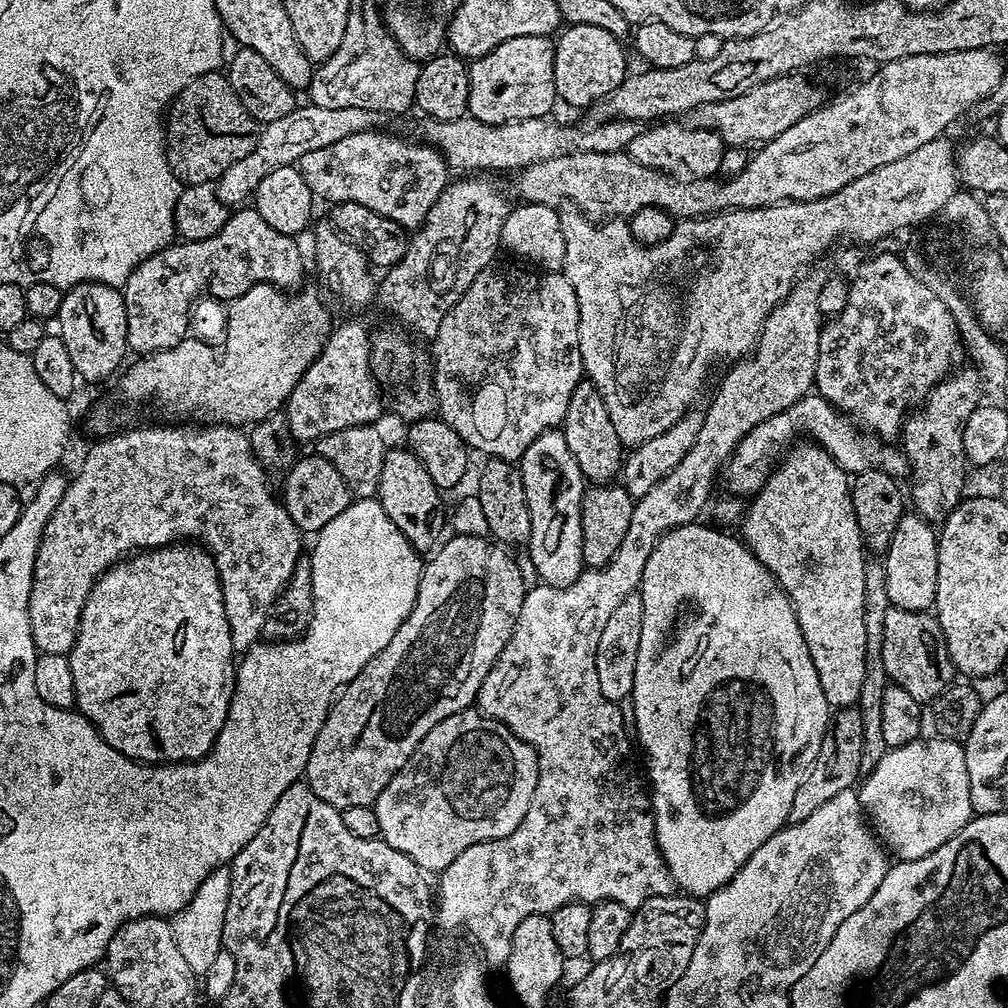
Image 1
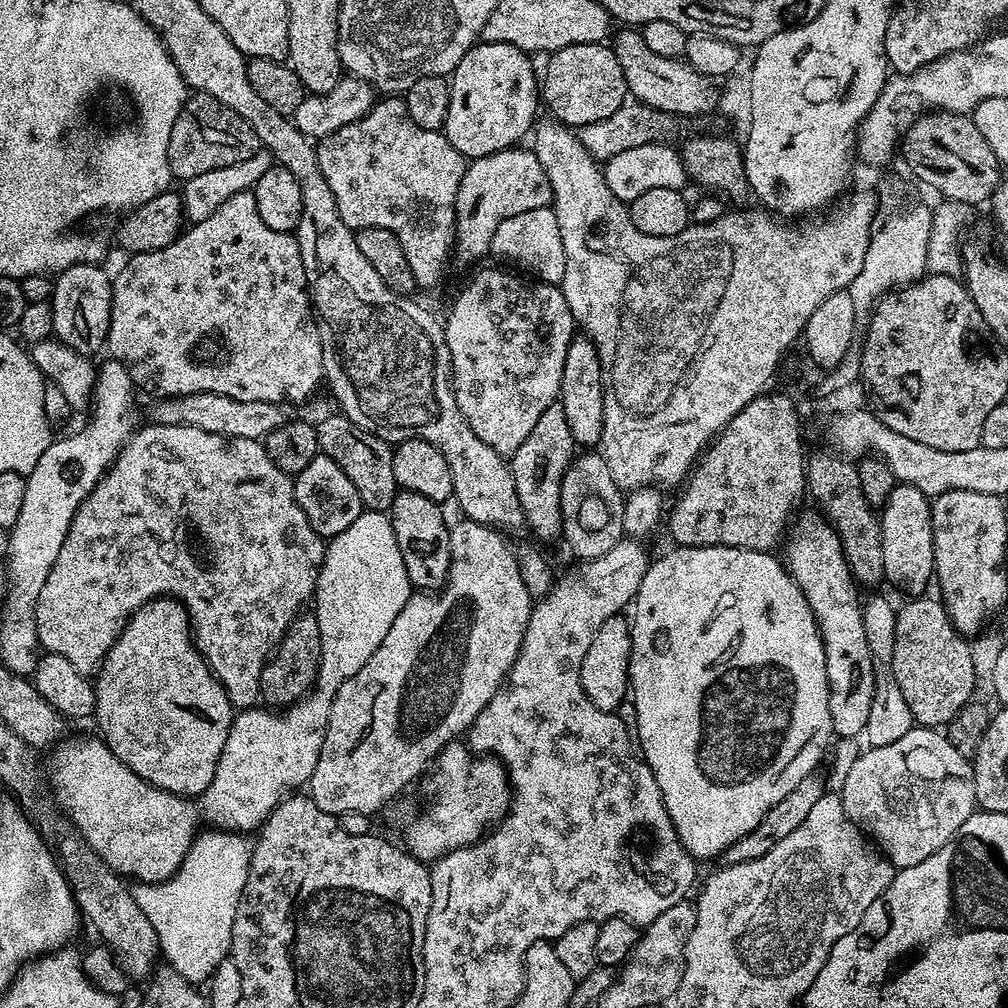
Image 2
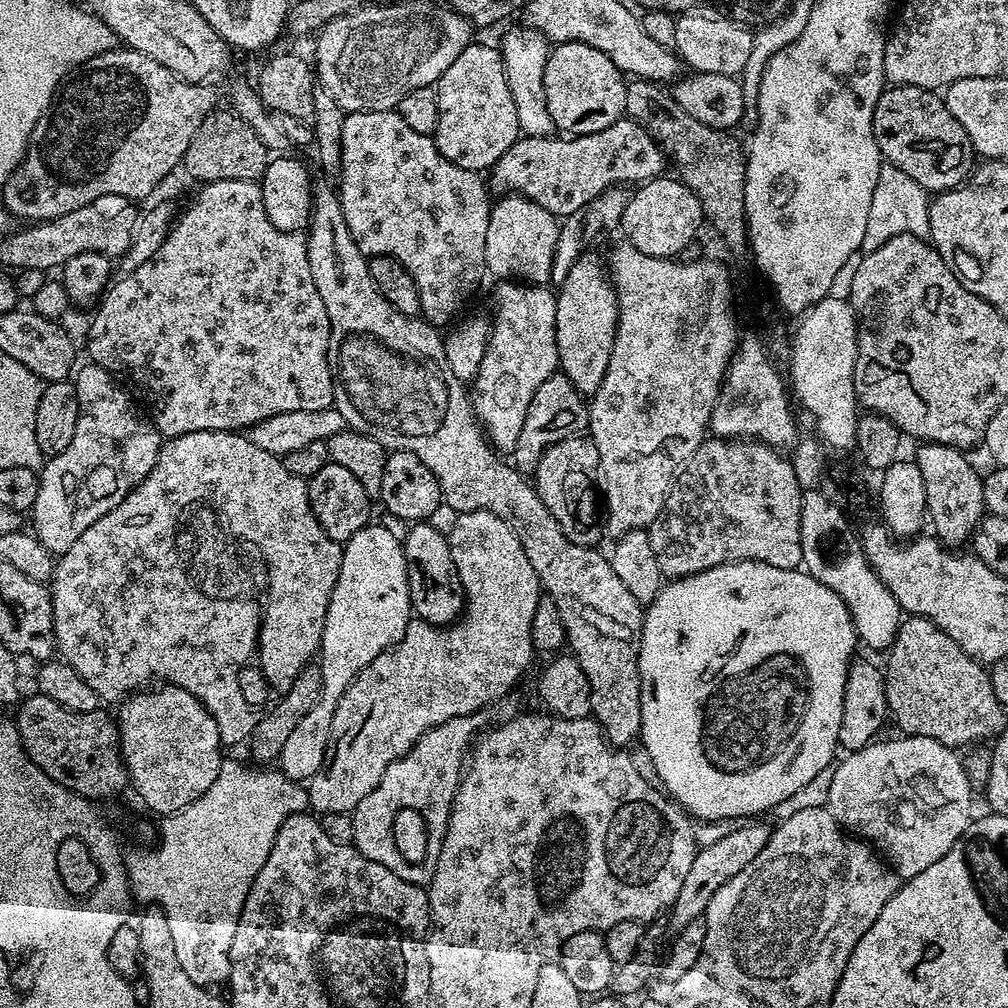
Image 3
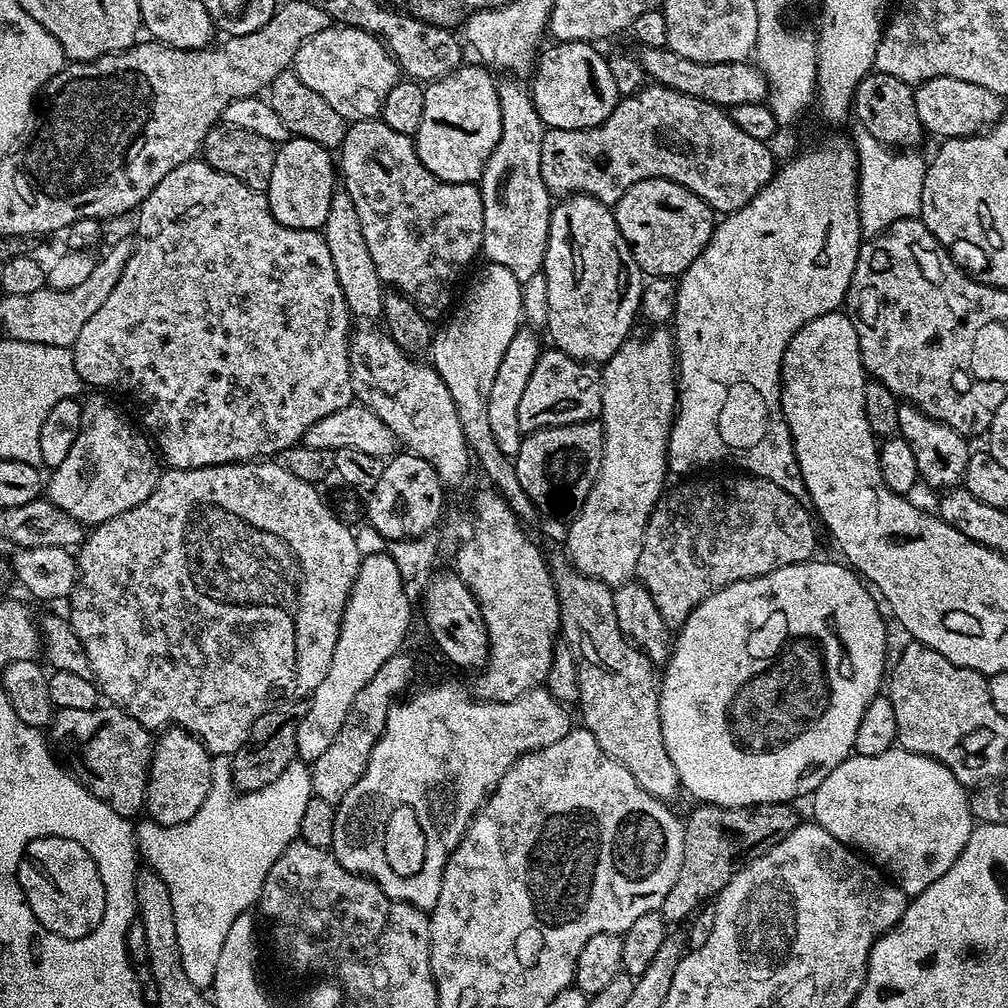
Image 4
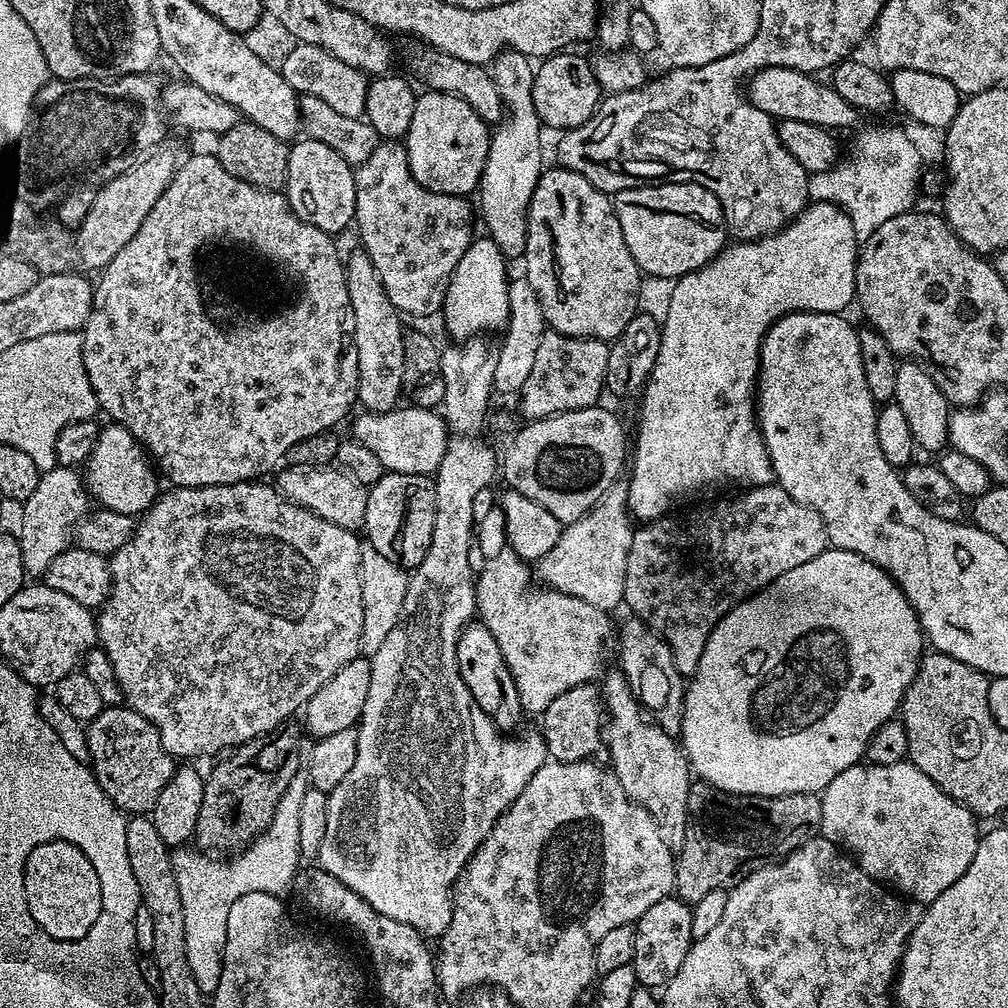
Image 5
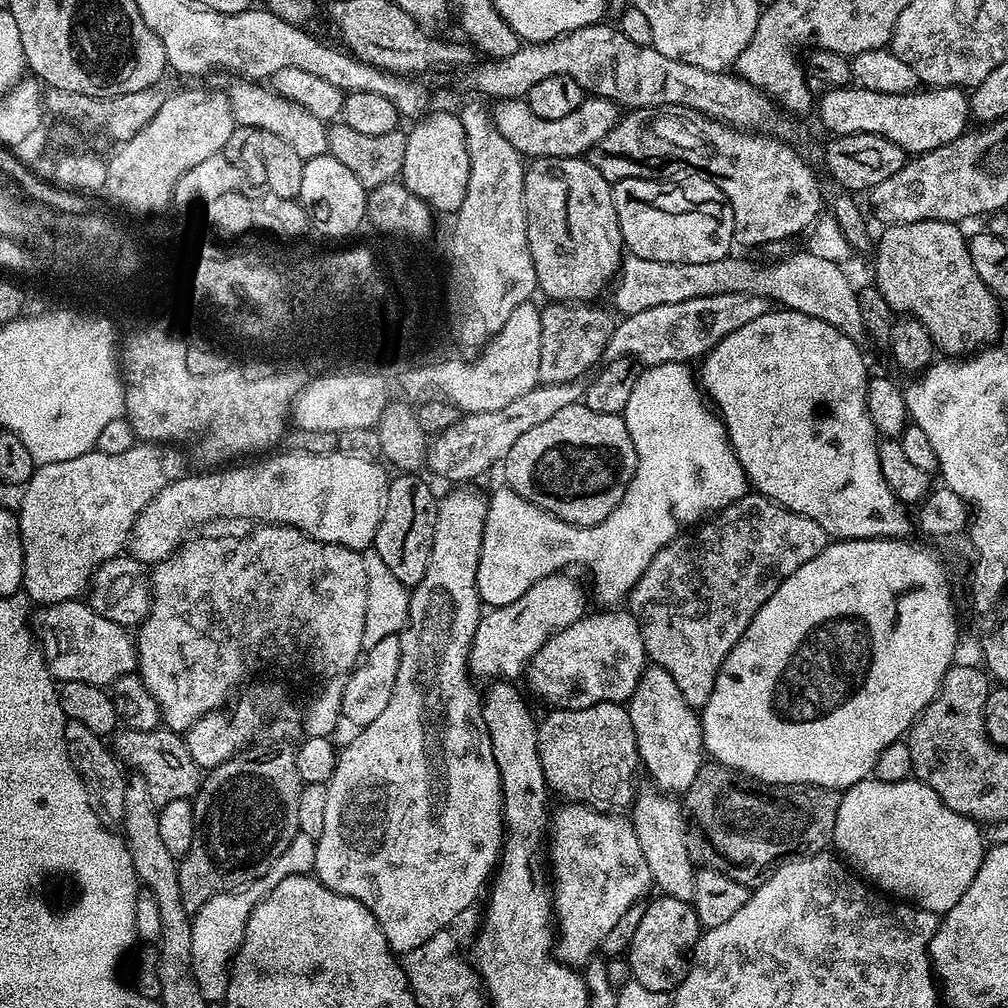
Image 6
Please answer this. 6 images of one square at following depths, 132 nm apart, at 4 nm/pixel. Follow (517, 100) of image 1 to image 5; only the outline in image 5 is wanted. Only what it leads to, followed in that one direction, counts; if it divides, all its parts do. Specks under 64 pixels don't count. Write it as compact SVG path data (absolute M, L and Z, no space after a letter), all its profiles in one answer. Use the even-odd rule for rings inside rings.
M424 90L417 95L410 135L406 140L408 165L423 188L438 194L471 197L479 189L488 157L490 125L452 92Z

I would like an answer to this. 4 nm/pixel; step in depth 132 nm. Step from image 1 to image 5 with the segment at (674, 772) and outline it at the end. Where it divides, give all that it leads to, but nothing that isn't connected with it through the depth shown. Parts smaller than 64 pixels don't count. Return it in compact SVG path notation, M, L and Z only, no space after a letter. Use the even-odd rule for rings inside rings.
M833 548L824 549L818 558L786 570L772 584L761 588L755 596L742 600L726 613L714 626L698 670L687 681L684 689L684 717L680 727L679 739L682 741L684 755L688 758L691 771L703 783L713 784L723 792L733 792L743 796L777 796L778 794L798 794L799 792L823 793L824 788L842 770L861 763L870 738L900 711L904 692L914 680L914 674L920 665L920 657L925 655L926 641L924 629L920 627L916 612L910 606L906 594L874 562L854 554L850 550Z

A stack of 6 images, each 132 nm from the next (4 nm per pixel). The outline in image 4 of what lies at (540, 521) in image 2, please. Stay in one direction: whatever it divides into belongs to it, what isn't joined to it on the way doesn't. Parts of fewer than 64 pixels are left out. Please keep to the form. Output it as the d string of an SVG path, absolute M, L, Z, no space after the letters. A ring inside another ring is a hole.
M555 346L549 349L549 352L548 349L541 351L534 374L530 374L530 382L526 382L526 391L518 402L518 426L524 434L595 420L602 410L601 369L597 365L570 358Z

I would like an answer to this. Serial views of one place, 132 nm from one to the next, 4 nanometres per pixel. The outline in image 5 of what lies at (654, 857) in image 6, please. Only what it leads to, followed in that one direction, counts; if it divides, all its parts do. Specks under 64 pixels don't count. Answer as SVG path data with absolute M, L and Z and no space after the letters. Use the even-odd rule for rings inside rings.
M605 671L603 680L599 690L606 713L604 742L606 753L612 759L610 770L618 782L622 782L622 790L626 790L629 798L645 808L665 837L679 846L684 841L686 830L686 798L694 783L684 749L675 737L649 719L630 690L630 682L626 682L623 672Z

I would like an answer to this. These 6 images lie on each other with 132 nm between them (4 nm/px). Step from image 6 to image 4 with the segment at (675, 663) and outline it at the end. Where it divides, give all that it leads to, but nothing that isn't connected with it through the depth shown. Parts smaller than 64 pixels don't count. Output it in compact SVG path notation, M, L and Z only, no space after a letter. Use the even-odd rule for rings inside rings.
M736 475L740 476L728 476L725 480L692 480L677 488L669 487L650 514L635 579L650 590L650 598L654 598L654 606L658 606L658 614L662 614L669 629L679 629L710 594L739 580L770 574L782 566L801 564L817 555L818 524L805 501L794 498L794 494L786 494L782 486L774 486L774 482L766 478Z

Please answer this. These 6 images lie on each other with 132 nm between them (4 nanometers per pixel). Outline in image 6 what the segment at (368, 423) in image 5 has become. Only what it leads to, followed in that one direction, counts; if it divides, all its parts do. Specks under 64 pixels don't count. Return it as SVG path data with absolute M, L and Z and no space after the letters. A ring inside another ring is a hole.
M583 379L558 384L539 383L536 388L527 391L522 398L502 406L502 410L492 410L486 414L473 412L461 415L455 424L451 424L445 432L439 433L429 443L426 457L427 467L433 468L444 480L460 480L456 482L472 482L475 476L483 474L487 468L499 465L510 454L510 446L526 434L526 430L534 430L542 422L554 418L558 410L566 406L581 403L584 398L586 384Z

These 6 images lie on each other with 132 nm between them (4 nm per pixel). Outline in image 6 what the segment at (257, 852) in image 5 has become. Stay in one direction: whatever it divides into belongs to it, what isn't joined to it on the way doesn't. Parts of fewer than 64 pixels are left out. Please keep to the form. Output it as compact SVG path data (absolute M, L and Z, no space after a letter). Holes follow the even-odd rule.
M296 833L294 842L290 842L290 846L286 846L286 850L280 859L264 873L262 878L258 878L253 884L247 888L239 889L235 892L223 892L214 898L210 898L202 907L191 917L192 937L190 938L190 950L192 951L192 968L194 970L194 978L198 982L198 990L202 990L202 998L209 1002L223 1001L226 994L226 986L228 985L228 974L232 967L232 962L236 958L236 952L240 949L240 943L244 941L244 931L246 930L246 922L250 918L250 914L254 910L254 906L266 894L270 894L270 890L274 890L274 886L278 886L278 882L282 882L284 876L306 876L309 875L316 867L316 841L306 838L306 834Z

